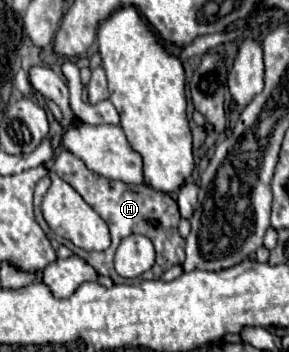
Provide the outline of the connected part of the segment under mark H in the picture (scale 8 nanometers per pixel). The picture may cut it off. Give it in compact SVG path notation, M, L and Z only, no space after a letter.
M62 150L60 154L56 154L54 164L52 164L52 172L58 174L62 180L66 180L70 186L74 186L74 190L102 216L102 220L104 220L104 222L108 224L108 228L110 228L112 244L110 244L110 248L104 250L104 252L86 252L86 250L80 250L80 248L72 246L68 240L56 236L56 234L48 228L48 224L46 224L44 218L42 218L42 210L40 210L40 202L42 202L46 190L48 190L48 186L50 186L50 178L48 178L48 176L42 178L42 180L36 184L36 190L34 190L34 212L36 212L36 218L38 218L42 230L46 232L48 238L54 238L54 240L58 240L60 244L66 244L74 254L78 254L78 256L82 256L84 260L88 260L88 264L92 264L98 274L110 276L110 278L114 280L114 284L132 282L132 280L126 280L126 278L118 276L118 272L114 270L114 264L112 264L116 246L118 246L126 236L130 236L130 234L148 236L148 238L152 240L154 248L156 248L156 264L154 264L148 272L144 272L144 274L140 276L140 280L156 280L156 278L160 278L170 266L184 262L184 238L182 238L180 232L178 232L180 212L178 212L178 204L176 204L176 200L174 200L172 196L162 194L162 192L156 192L156 190L152 190L152 188L148 188L148 186L144 186L144 184L134 186L134 184L124 184L124 182L120 182L120 180L108 180L108 178L104 178L104 176L98 176L98 174L90 172L90 170L86 168L86 164L84 164L80 158L72 156L68 150Z

